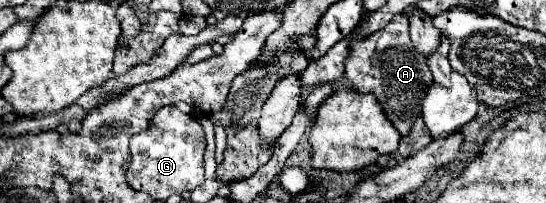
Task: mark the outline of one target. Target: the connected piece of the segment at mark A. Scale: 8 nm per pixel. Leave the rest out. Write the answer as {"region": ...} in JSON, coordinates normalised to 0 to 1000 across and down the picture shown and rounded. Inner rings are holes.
{"region":[[[723,84],[705,143],[687,153],[687,172],[650,212],[632,310],[632,369],[654,458],[687,468],[701,527],[701,557],[734,655],[734,675],[753,655],[760,586],[771,567],[771,507],[782,468],[782,438],[793,419],[793,369],[782,330],[782,300],[764,271],[753,222],[749,103],[742,84]]]}

